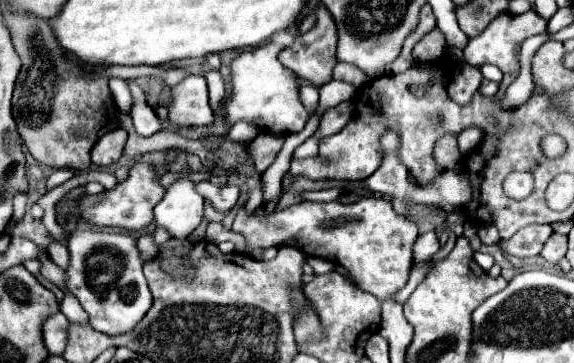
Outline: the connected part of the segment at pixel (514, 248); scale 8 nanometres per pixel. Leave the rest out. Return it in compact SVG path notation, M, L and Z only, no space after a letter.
M530 224L526 228L520 228L512 238L500 240L498 246L518 258L532 258L538 256L540 250L544 248L544 242L552 236L552 226L542 226L542 224Z

